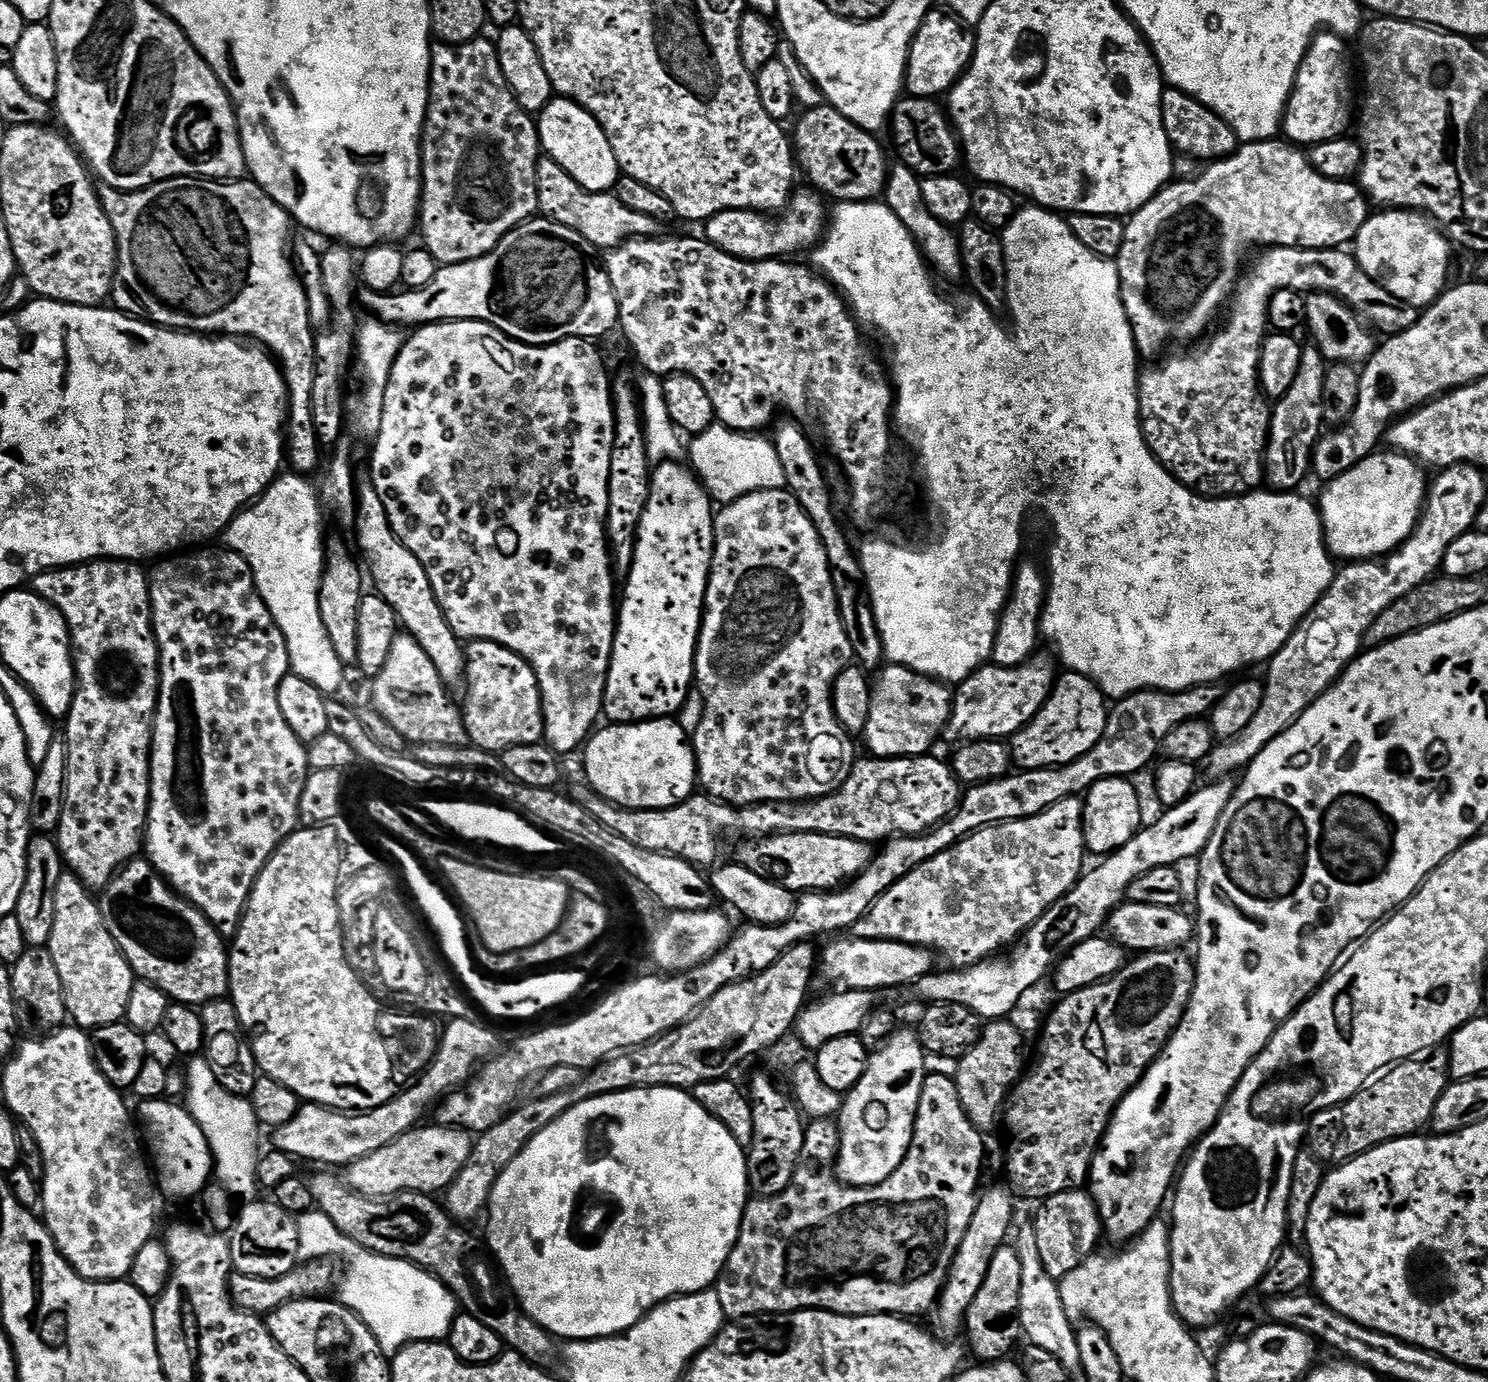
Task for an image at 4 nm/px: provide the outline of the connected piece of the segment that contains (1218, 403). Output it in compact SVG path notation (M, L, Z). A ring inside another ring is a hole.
M1270 248L1259 255L1252 269L1241 275L1227 305L1224 325L1222 320L1211 333L1212 341L1205 348L1193 347L1181 351L1184 352L1181 356L1169 355L1153 363L1156 364L1153 368L1139 373L1140 429L1149 450L1175 480L1201 496L1244 496L1247 492L1257 491L1264 480L1264 452L1268 449L1272 413L1260 386L1260 349L1266 339L1270 298L1275 292L1325 292L1337 296L1373 333L1384 338L1410 330L1418 315L1411 304L1394 298L1390 290L1371 280L1351 251L1340 248Z

